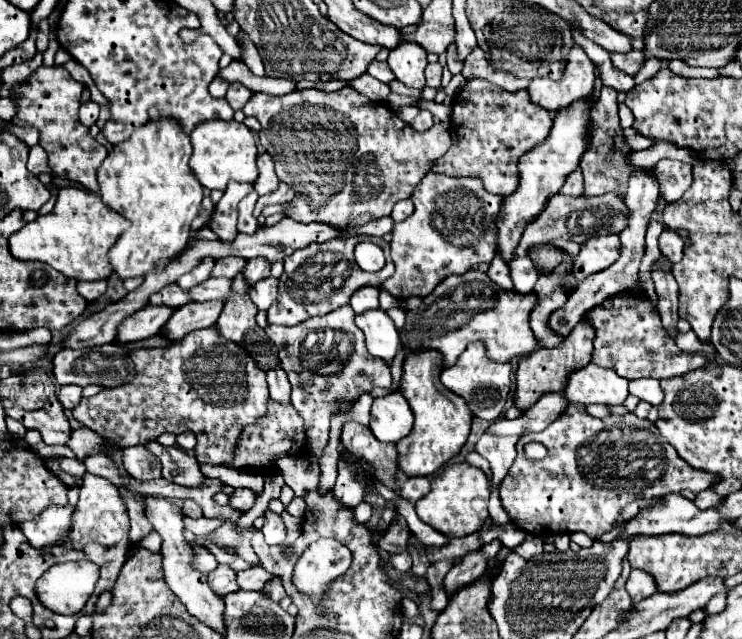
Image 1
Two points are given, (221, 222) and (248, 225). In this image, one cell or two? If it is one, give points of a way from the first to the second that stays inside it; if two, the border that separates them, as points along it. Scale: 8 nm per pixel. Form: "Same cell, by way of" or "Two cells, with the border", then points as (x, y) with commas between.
Two cells, with the border (239, 234), (237, 229), (238, 205), (241, 202), (241, 200), (245, 198), (245, 196), (247, 196), (247, 194), (250, 194), (253, 191)

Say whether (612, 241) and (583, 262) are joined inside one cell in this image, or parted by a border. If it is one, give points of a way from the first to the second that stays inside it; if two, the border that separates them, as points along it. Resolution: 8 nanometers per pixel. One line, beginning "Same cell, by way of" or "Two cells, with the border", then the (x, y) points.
Same cell, by way of (601, 249), (595, 257)

